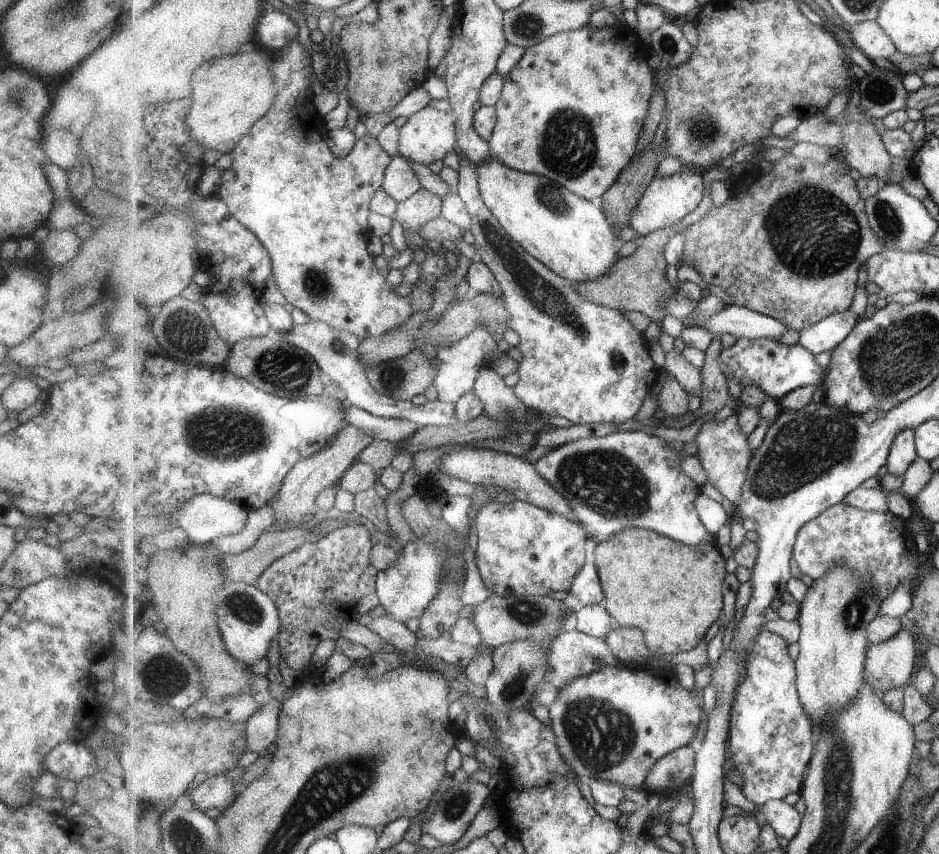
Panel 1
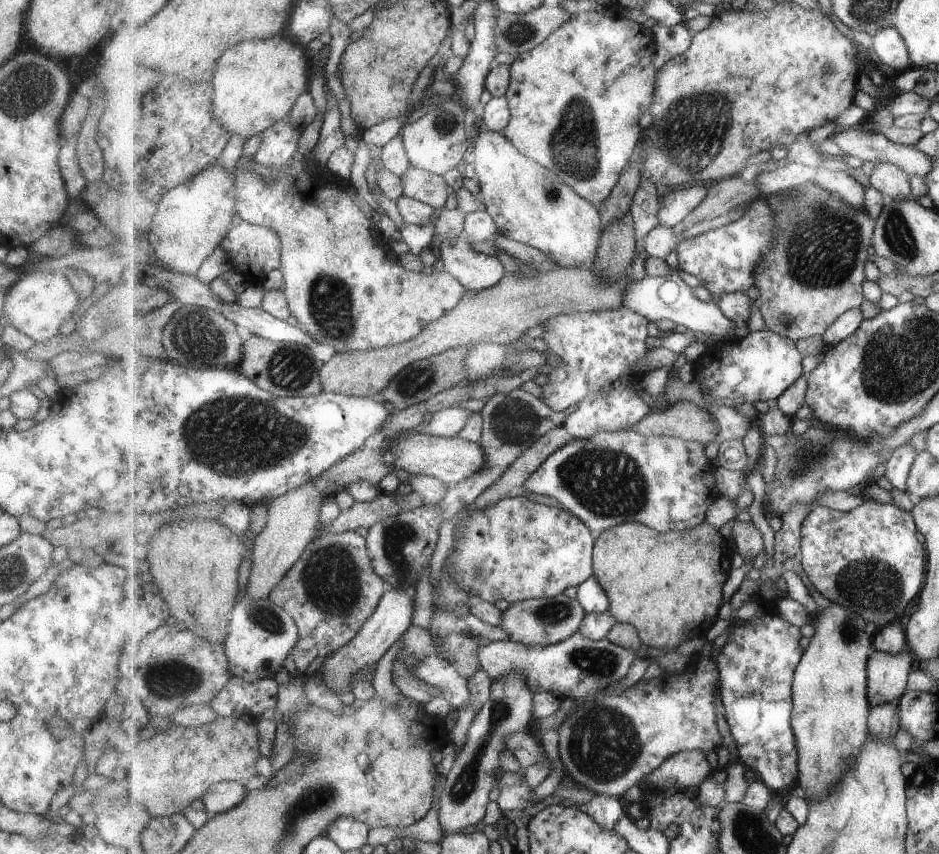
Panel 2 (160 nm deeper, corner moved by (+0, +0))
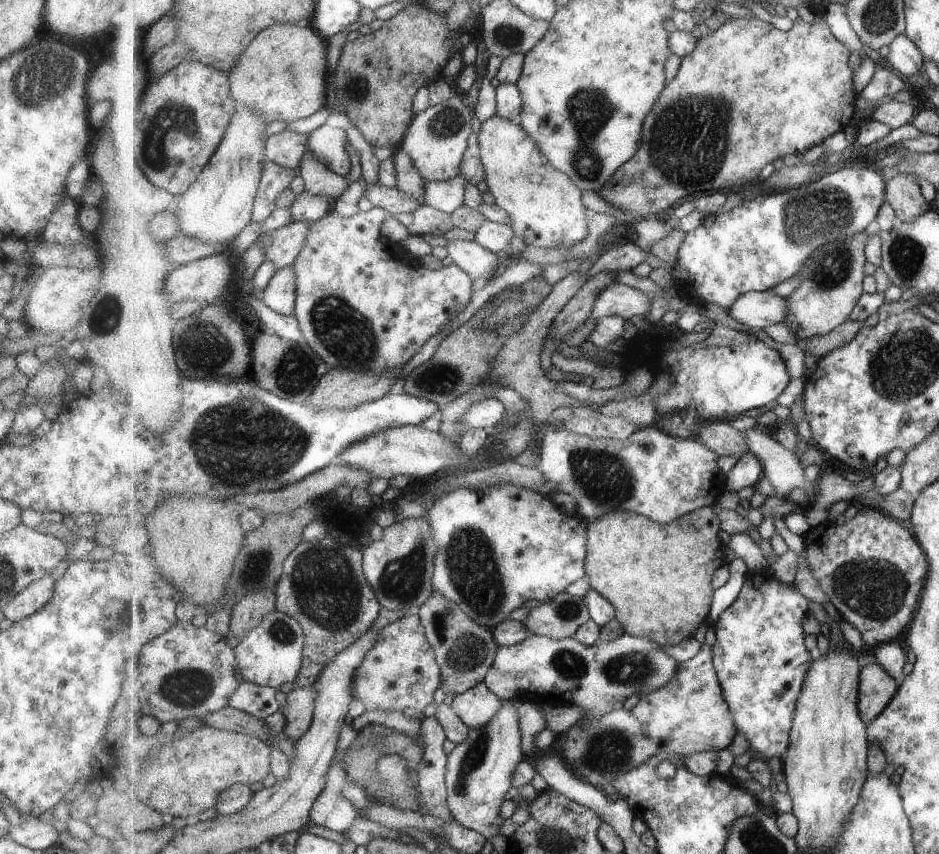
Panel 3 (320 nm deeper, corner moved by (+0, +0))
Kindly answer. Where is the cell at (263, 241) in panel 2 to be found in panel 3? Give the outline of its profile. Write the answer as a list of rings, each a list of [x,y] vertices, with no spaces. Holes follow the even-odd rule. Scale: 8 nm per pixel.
[[[293,221],[280,229],[261,235],[258,240],[267,245],[265,261],[271,260],[277,270],[293,267],[305,248],[311,225],[308,221]]]

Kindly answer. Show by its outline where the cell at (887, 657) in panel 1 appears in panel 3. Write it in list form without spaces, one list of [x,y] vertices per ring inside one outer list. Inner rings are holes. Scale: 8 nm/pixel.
[[[868,664],[862,668],[860,676],[859,710],[861,718],[870,724],[896,696],[900,683],[881,665]]]

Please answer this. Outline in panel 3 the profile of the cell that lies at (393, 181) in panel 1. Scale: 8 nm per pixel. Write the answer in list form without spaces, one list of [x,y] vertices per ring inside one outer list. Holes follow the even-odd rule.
[[[459,175],[450,181],[427,181],[425,204],[446,213],[455,212],[465,202],[467,180]]]

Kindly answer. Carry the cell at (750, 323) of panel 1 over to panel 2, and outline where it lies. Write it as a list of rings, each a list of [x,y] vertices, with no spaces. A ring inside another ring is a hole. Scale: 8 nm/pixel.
[[[675,270],[665,276],[645,276],[641,281],[633,282],[623,296],[623,305],[649,321],[670,320],[674,325],[683,325],[687,330],[701,333],[705,337],[722,337],[723,341],[726,340],[725,336],[732,334],[733,329],[744,327],[750,330],[749,320],[735,322],[723,314],[718,303],[703,302],[693,296],[691,286]]]

